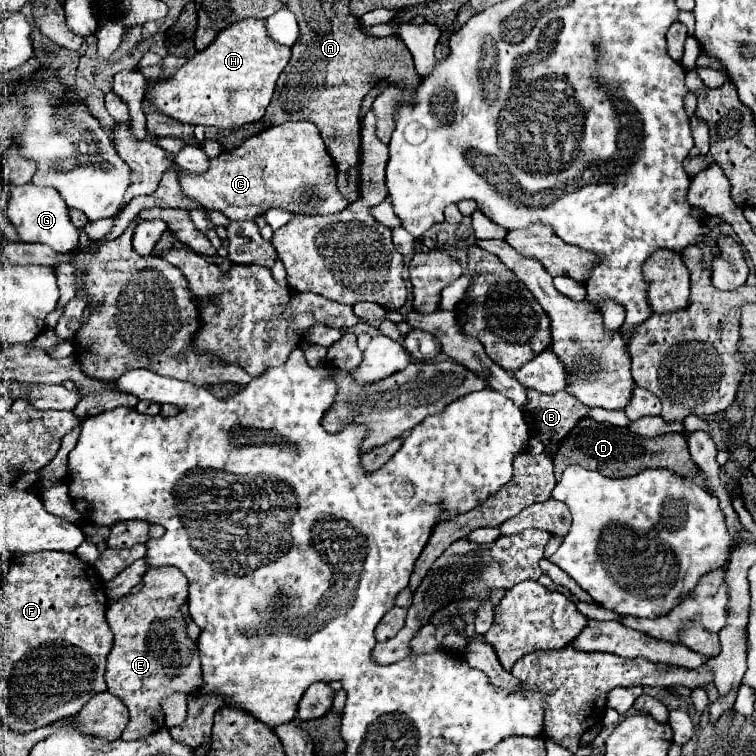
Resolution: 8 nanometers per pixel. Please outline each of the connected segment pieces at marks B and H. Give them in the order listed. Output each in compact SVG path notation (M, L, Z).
M526 388L526 396L528 396L528 402L524 404L522 412L524 412L524 418L526 418L526 424L530 428L530 436L532 438L538 438L542 440L544 444L544 454L546 456L554 456L562 444L562 440L570 434L570 430L578 424L578 420L586 418L590 414L590 408L584 406L582 402L578 402L574 396L566 394L566 392L558 392L558 394L542 394L542 392L536 392L532 388Z
M246 18L224 28L208 50L198 52L172 80L160 80L148 88L148 98L158 112L186 124L216 126L222 130L258 122L270 104L276 80L290 60L290 48L268 36L266 20Z

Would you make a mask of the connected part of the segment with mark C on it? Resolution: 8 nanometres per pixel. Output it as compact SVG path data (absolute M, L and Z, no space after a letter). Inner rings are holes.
M286 122L270 126L248 138L242 146L222 152L210 160L204 176L180 172L180 186L186 196L206 210L218 210L226 218L242 222L266 214L270 208L284 208L292 214L336 214L350 202L338 190L338 172L326 152L322 136L312 122Z

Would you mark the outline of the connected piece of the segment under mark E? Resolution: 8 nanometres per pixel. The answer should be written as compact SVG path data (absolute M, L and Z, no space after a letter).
M172 566L152 568L144 574L144 586L136 594L128 594L118 602L108 604L106 620L110 630L114 632L114 646L108 654L106 664L106 686L108 692L118 696L130 710L130 722L122 732L122 740L140 740L148 734L158 732L164 726L164 714L160 712L160 700L174 692L196 692L202 684L200 660L196 652L196 644L186 636L186 622L182 618L180 606L188 600L188 578Z

